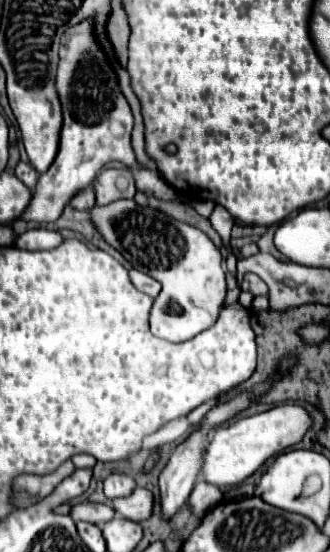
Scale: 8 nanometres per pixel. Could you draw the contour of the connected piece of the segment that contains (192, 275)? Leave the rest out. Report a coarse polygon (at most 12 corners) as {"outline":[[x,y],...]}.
{"outline":[[117,200],[93,224],[163,290],[151,334],[187,342],[225,304],[205,232]]}

